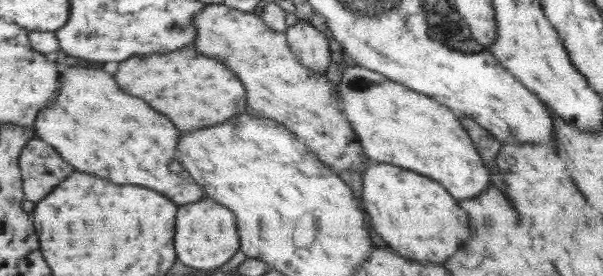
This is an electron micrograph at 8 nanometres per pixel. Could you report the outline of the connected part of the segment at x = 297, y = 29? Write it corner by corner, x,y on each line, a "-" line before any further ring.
297,20
296,24
288,26
284,33
299,62
306,70
316,74
326,74
330,66
330,50
328,40
323,32
306,20

